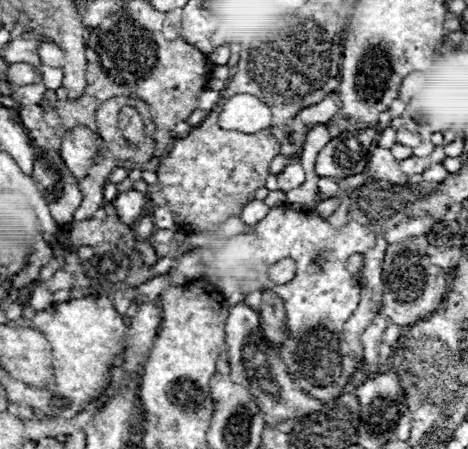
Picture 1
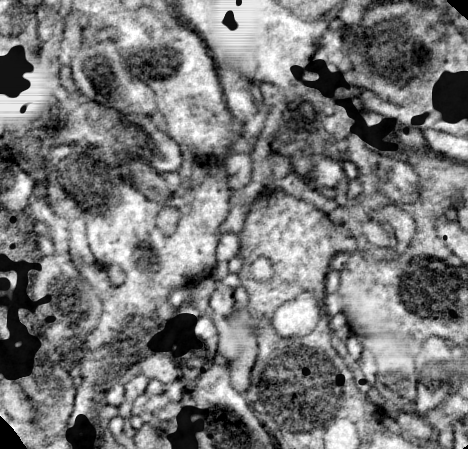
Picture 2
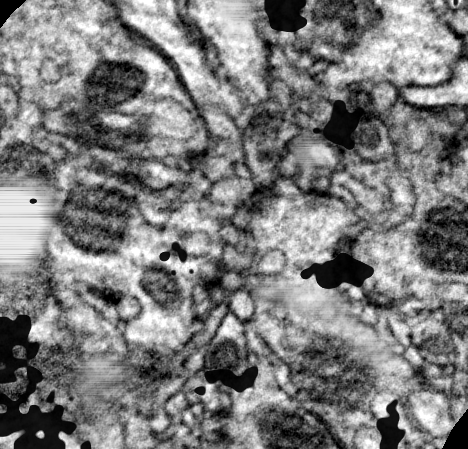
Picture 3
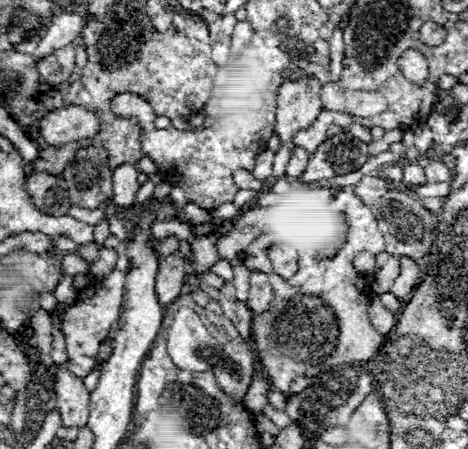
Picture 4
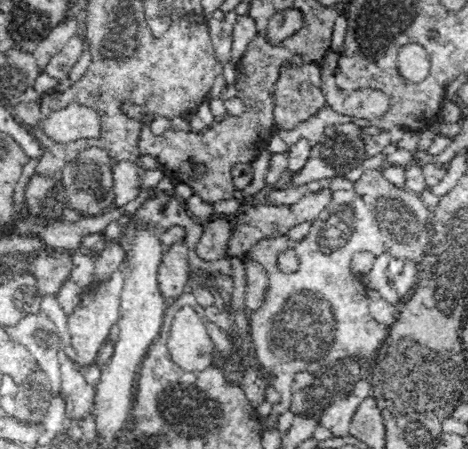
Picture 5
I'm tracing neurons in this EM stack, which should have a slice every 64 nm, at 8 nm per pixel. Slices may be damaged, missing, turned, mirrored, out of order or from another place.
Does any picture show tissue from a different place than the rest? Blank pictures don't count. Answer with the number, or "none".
none

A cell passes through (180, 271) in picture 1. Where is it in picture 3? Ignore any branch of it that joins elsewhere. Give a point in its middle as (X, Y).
(227, 196)

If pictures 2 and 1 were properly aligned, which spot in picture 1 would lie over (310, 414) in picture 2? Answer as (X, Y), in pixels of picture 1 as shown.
(299, 31)

